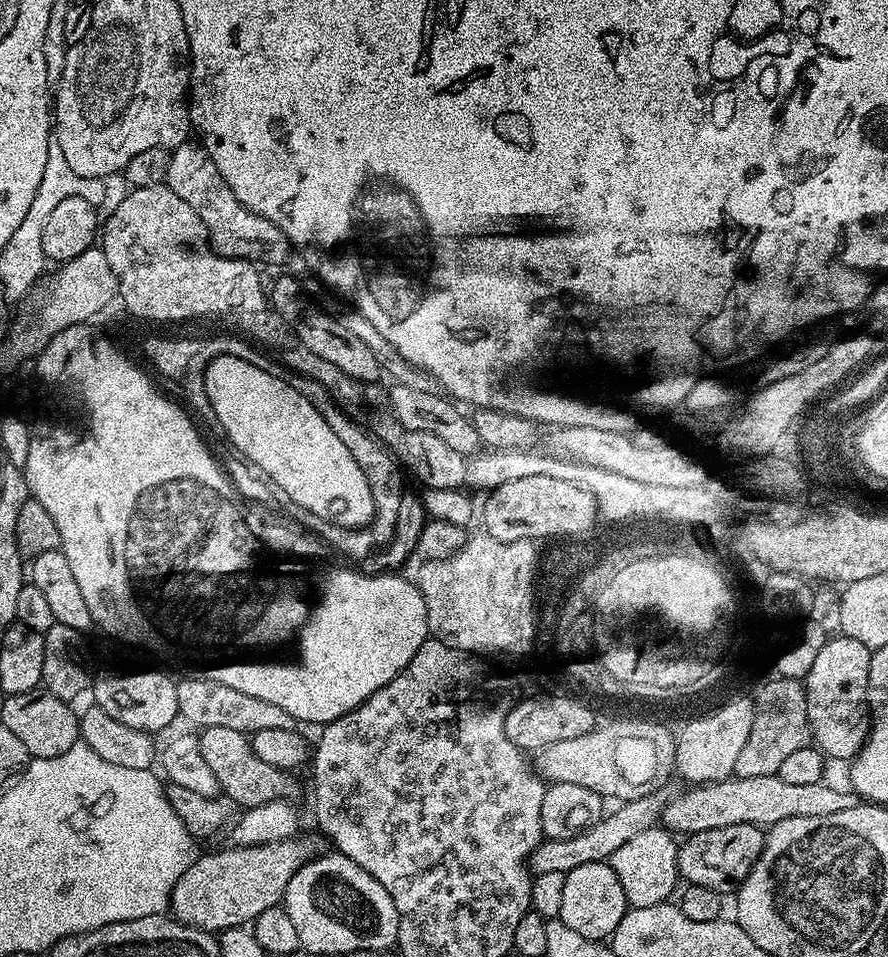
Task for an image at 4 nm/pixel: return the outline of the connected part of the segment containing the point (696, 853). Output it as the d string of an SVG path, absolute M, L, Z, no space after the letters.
M758 824L718 826L718 830L693 832L677 850L679 879L688 884L706 886L721 894L731 893L748 877L754 862L762 854L766 832Z

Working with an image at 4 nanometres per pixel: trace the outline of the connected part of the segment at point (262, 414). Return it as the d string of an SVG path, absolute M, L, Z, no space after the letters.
M220 356L214 357L210 362L209 368L205 372L205 392L209 396L209 400L212 403L214 413L217 414L217 422L219 431L224 431L228 435L228 440L241 452L242 455L248 456L248 460L253 464L253 469L261 468L265 472L267 479L271 483L275 484L277 488L283 493L285 497L290 501L293 500L298 507L304 512L309 512L312 516L317 516L320 522L324 524L336 523L338 526L346 528L364 528L372 519L375 518L375 502L374 495L371 493L370 482L367 481L366 474L363 473L361 466L354 460L350 450L346 448L345 443L338 438L337 434L331 430L327 425L326 419L322 414L315 409L315 406L311 404L302 394L298 392L287 379L275 377L274 374L268 372L267 367L259 368L256 365L251 365L248 361L243 361L241 358L232 356Z

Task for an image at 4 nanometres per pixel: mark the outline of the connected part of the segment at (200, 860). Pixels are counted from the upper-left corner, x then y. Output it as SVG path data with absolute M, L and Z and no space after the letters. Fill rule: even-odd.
M297 834L269 844L227 846L221 852L197 855L174 886L171 915L183 924L204 928L213 934L251 925L262 910L270 910L283 901L290 878L298 874L301 866L325 851L325 837L315 835Z

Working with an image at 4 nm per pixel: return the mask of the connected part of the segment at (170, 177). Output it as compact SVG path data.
M185 142L171 149L170 153L165 174L167 186L182 198L182 202L190 202L190 210L202 218L209 241L221 256L255 262L260 266L287 262L290 245L286 234L282 234L274 222L246 210L246 206L234 198L234 190L226 186L222 174L218 174L218 166L214 166L214 158L210 158L203 146Z

